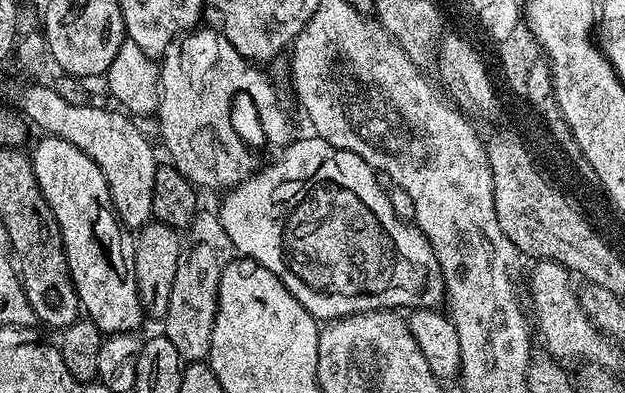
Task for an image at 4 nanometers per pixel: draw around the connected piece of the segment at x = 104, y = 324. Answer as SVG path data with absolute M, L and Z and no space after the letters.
M42 136L39 139L34 150L32 149L30 163L36 172L36 184L40 184L40 192L44 192L44 200L48 200L48 206L52 208L60 224L72 284L78 293L78 301L85 317L92 319L106 336L137 331L137 326L144 322L144 315L136 284L135 239L131 231L118 221L118 214L114 211L108 192L108 184L104 180L104 172L100 172L100 168L96 168L93 160L84 156L80 148L76 148L76 144L68 144L68 140L49 136Z

